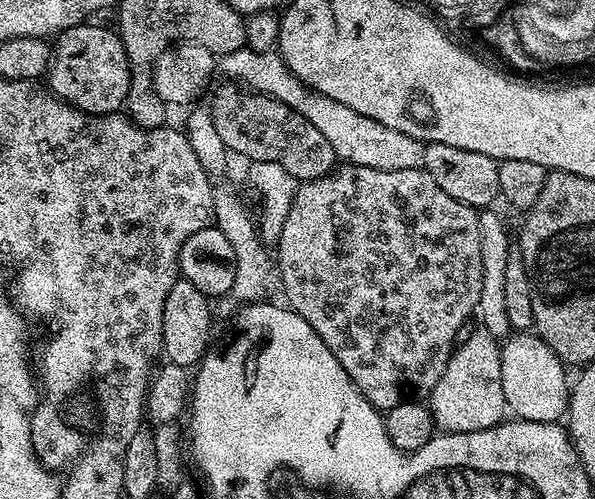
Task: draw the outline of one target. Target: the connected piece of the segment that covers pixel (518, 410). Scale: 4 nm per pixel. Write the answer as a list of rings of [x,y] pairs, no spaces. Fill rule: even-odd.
[[[524,331],[513,334],[503,342],[500,359],[504,404],[515,418],[557,424],[567,414],[570,396],[570,381],[566,379],[568,371],[545,341]]]

